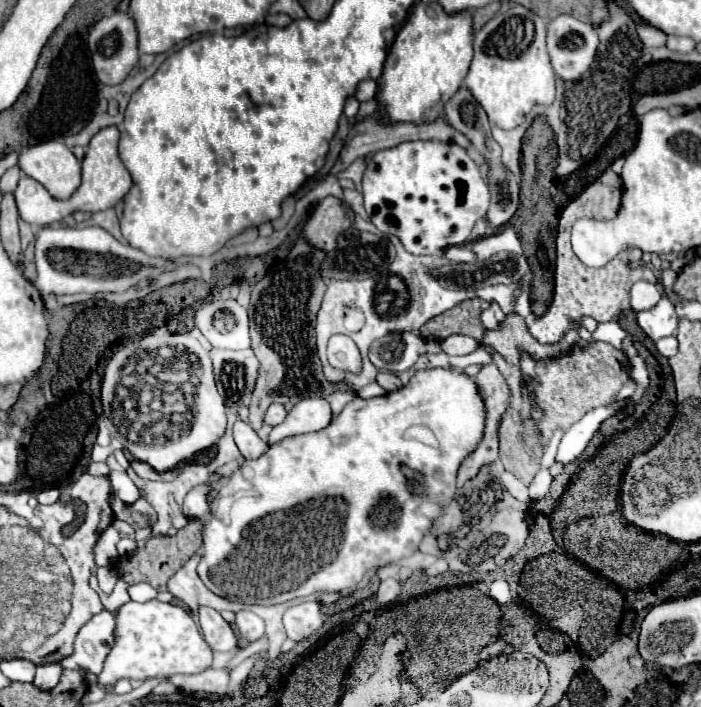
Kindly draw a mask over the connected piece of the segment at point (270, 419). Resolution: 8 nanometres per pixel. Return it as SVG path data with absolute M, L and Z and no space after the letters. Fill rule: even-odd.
M271 405L269 411L267 411L267 415L265 415L265 423L269 423L269 425L279 425L279 423L285 421L285 417L287 417L285 405Z

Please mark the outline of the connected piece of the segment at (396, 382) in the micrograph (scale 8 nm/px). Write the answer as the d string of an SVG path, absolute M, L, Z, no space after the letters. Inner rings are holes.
M377 373L377 383L385 389L385 391L395 391L395 389L401 389L403 383L401 379L395 375L395 373Z

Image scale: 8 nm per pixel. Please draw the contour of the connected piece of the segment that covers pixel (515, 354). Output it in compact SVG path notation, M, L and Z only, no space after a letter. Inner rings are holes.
M515 313L507 315L503 329L487 331L483 343L499 351L505 357L505 361L511 365L519 365L521 353L535 357L535 361L547 361L547 357L569 355L575 345L585 345L585 341L575 331L567 331L565 339L561 339L559 343L541 345L539 341L535 341L535 337L531 337L523 317Z

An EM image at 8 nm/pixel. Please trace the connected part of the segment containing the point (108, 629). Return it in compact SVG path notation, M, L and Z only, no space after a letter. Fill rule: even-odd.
M103 609L81 627L73 643L73 653L65 657L61 665L65 669L99 675L111 645L115 645L115 615Z

